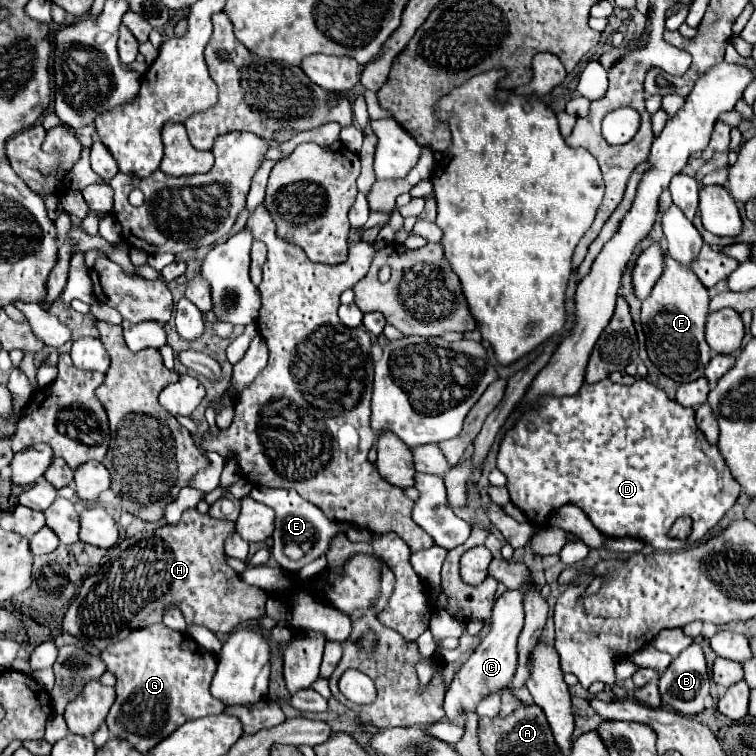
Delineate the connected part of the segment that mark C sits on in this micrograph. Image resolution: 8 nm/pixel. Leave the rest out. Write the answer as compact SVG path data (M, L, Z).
M504 591L492 609L490 633L480 641L476 651L470 655L466 665L456 673L444 697L444 711L448 717L462 717L464 709L474 711L478 701L484 699L492 691L500 691L512 681L512 675L518 665L518 647L516 639L524 627L524 607L522 607L524 591Z

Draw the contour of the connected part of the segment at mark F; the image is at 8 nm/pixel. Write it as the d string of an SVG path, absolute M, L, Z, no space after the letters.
M664 255L664 271L652 293L642 301L640 325L646 335L650 361L676 383L696 381L704 375L710 361L710 347L704 339L704 323L708 317L708 291L694 271Z

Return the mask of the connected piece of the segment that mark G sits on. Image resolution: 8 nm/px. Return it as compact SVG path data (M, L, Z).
M164 623L132 631L126 639L106 647L102 661L116 675L116 701L106 717L106 725L114 737L126 739L144 755L182 723L226 709L210 693L216 655L190 639L190 635L172 631Z

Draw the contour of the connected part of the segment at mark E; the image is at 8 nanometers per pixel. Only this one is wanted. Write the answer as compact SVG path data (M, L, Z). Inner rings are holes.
M254 487L248 495L250 499L264 503L268 507L272 507L276 511L276 531L274 531L274 545L272 545L272 555L276 559L276 563L288 571L288 573L296 573L300 571L304 565L312 563L314 559L326 555L328 547L330 547L330 539L340 533L340 525L330 521L318 507L310 505L310 501L302 499L296 491L290 489L270 489L270 487ZM288 547L296 547L300 553L296 557L288 555L286 549Z

